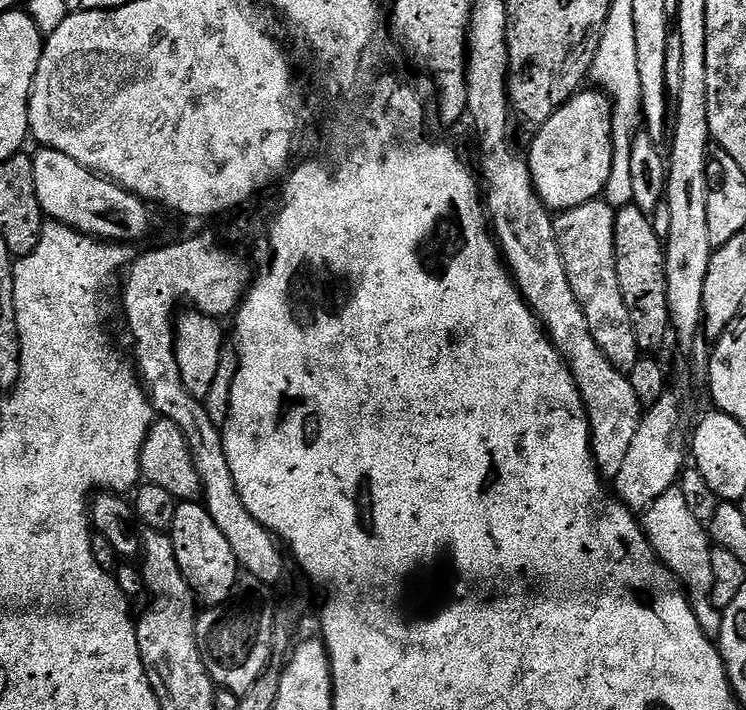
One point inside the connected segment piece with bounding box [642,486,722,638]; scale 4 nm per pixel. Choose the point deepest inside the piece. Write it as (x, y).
(683, 544)

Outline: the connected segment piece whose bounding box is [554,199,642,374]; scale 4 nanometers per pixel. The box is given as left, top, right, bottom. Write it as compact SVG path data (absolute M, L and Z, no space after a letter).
M603 199L591 200L577 208L559 213L554 220L554 234L558 242L558 250L562 254L562 262L566 266L566 278L570 278L570 290L574 290L574 298L578 298L578 306L582 306L582 314L586 314L586 322L590 326L590 334L594 334L594 342L610 358L610 362L625 374L632 372L637 362L642 359L638 342L634 338L634 326L630 326L630 314L622 298L622 286L618 286L618 266L614 250L614 222L616 209Z

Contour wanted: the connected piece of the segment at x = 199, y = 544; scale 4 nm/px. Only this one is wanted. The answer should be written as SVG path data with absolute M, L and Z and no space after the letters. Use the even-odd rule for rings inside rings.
M177 503L170 535L174 546L174 558L178 558L178 570L182 570L182 578L186 578L186 582L192 587L192 595L197 601L208 606L222 604L236 592L236 555L230 550L230 542L226 542L226 534L218 530L214 518L210 518L203 503Z

